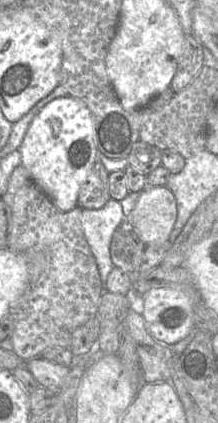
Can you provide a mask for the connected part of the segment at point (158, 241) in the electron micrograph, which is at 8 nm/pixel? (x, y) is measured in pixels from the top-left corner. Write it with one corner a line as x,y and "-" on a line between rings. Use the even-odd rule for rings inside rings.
166,186
146,187
139,195
129,220
147,245
166,245
177,217
177,202

